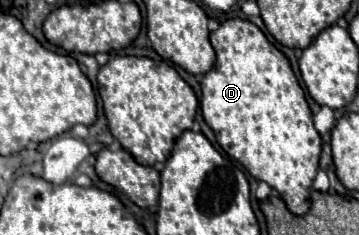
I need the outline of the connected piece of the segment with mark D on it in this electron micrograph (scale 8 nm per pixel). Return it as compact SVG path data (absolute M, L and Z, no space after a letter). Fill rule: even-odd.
M232 18L220 24L216 32L210 34L210 44L216 52L216 64L204 74L202 88L202 116L206 124L214 130L216 142L222 150L238 160L256 180L266 182L270 188L278 190L292 214L308 212L308 188L318 172L322 140L312 124L312 112L306 104L304 90L300 88L288 58L266 40L260 28L248 20Z

